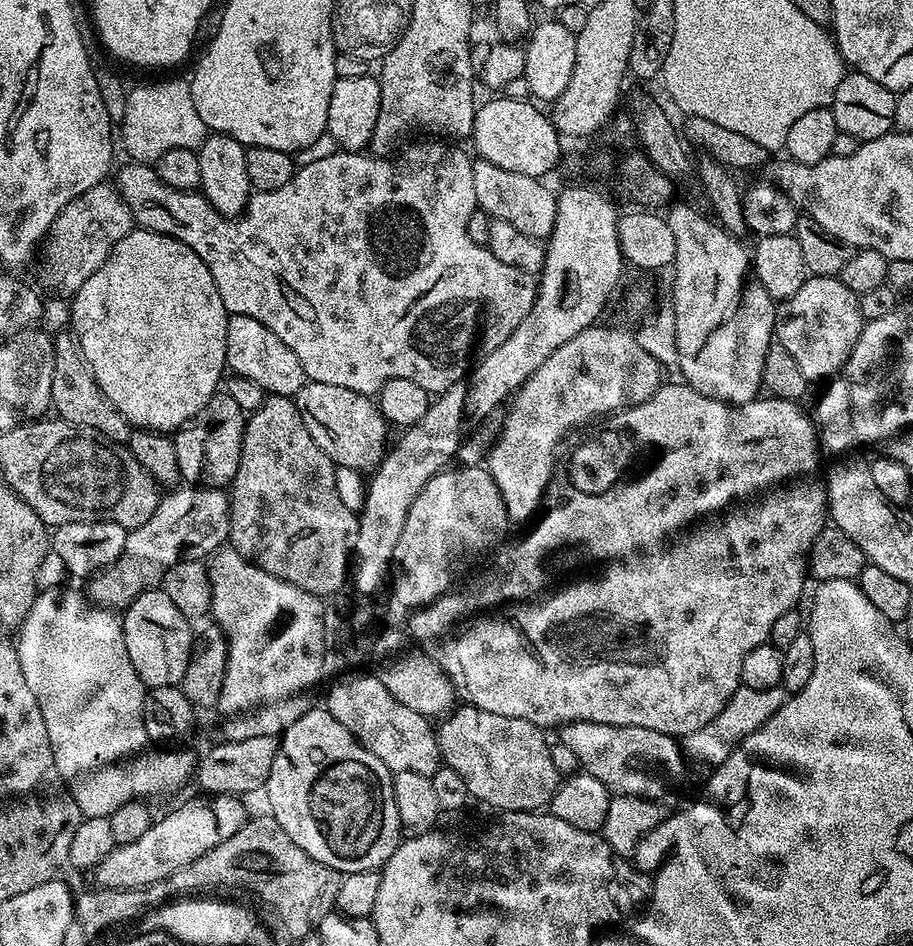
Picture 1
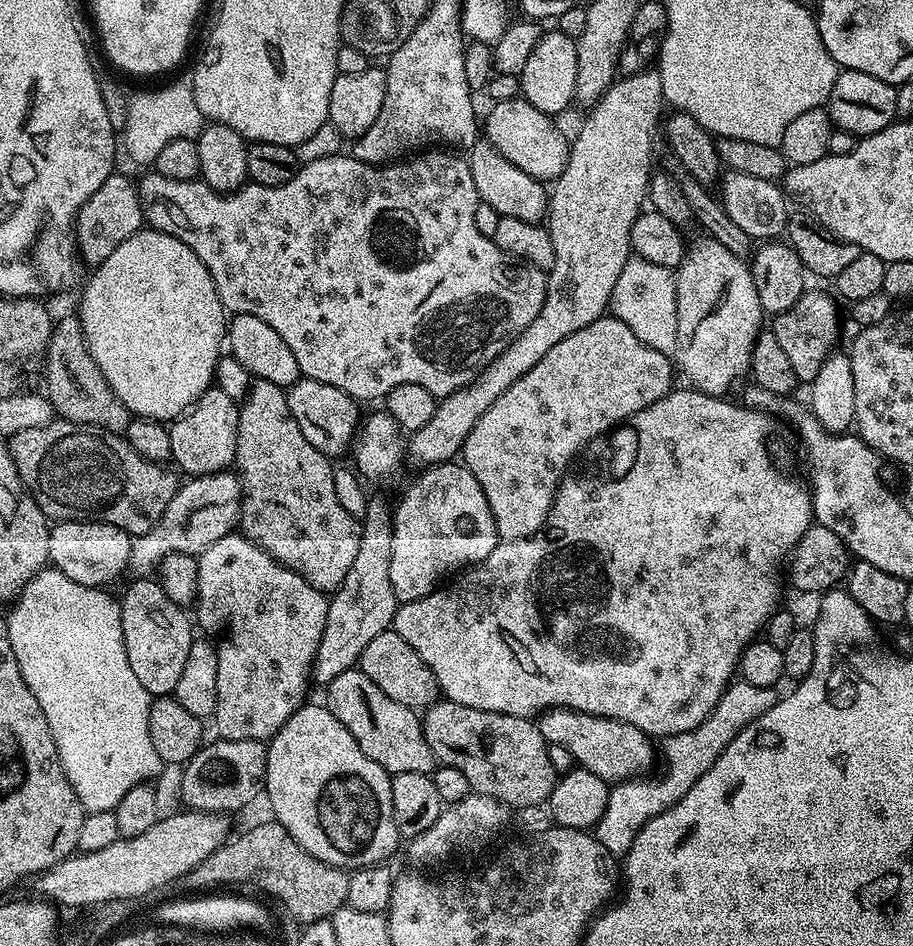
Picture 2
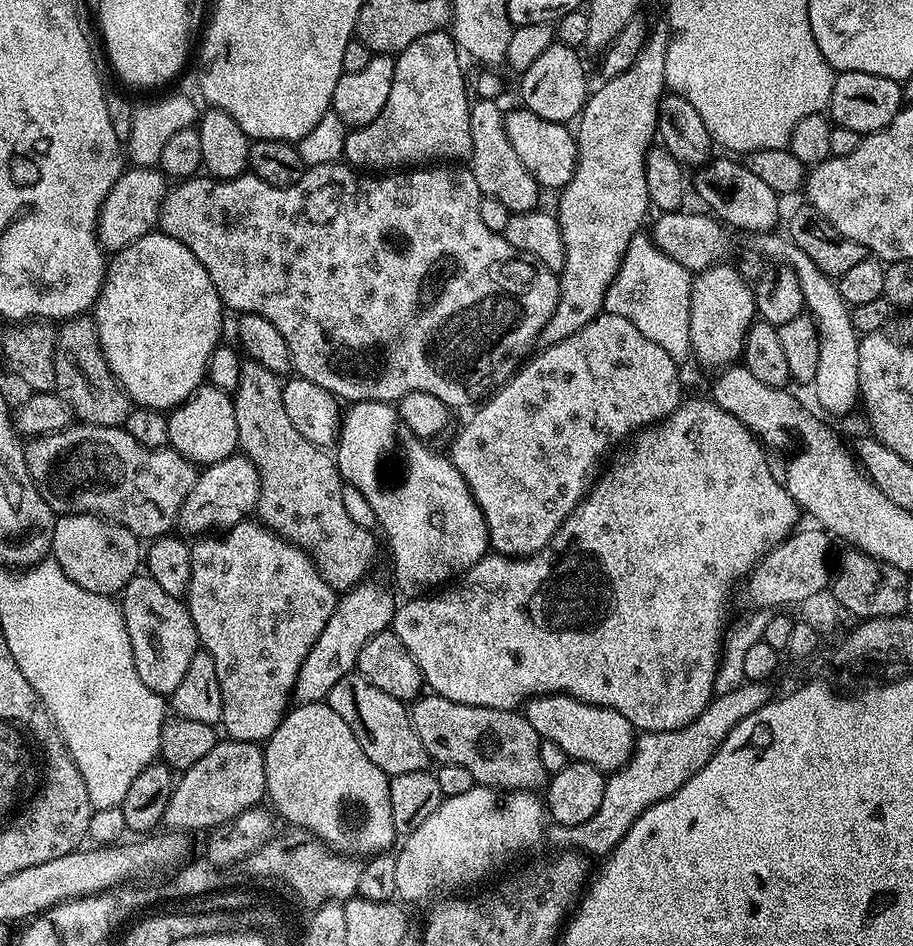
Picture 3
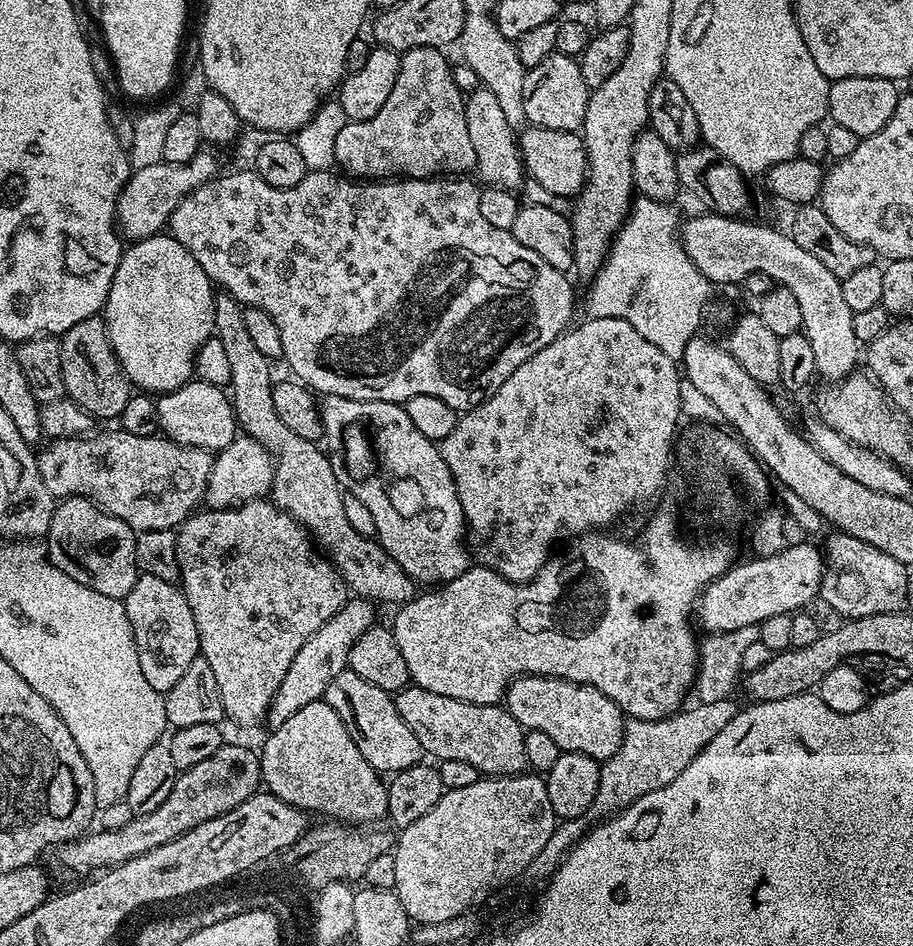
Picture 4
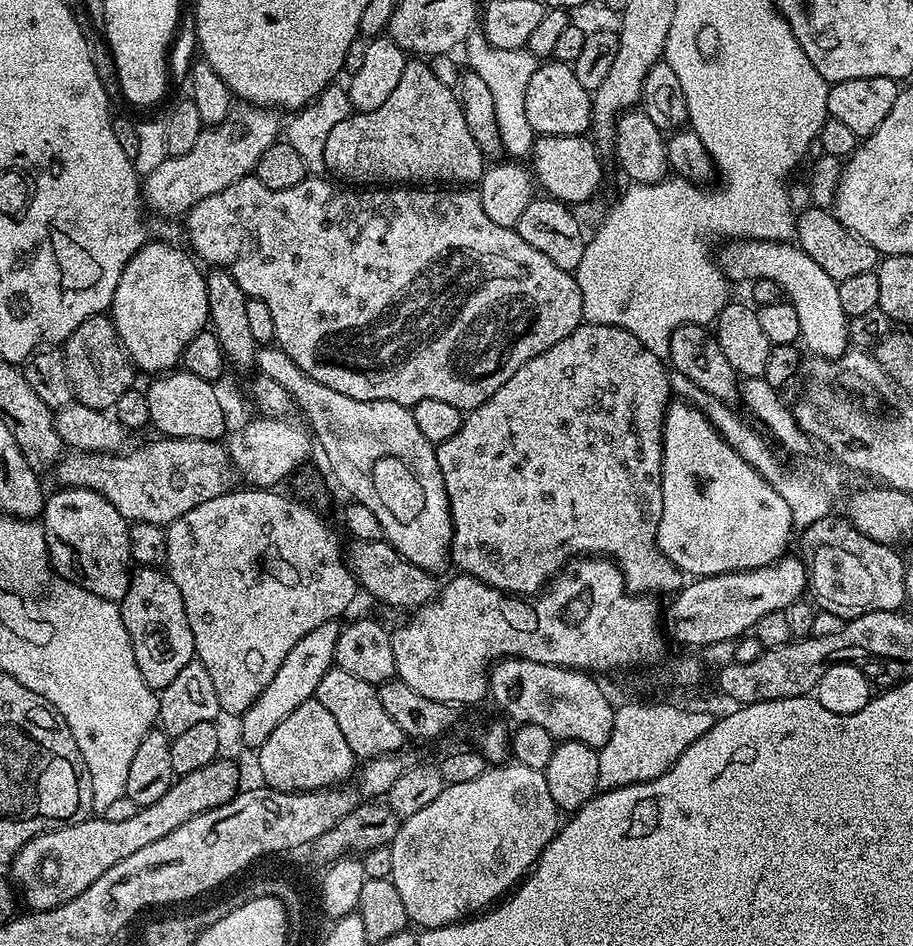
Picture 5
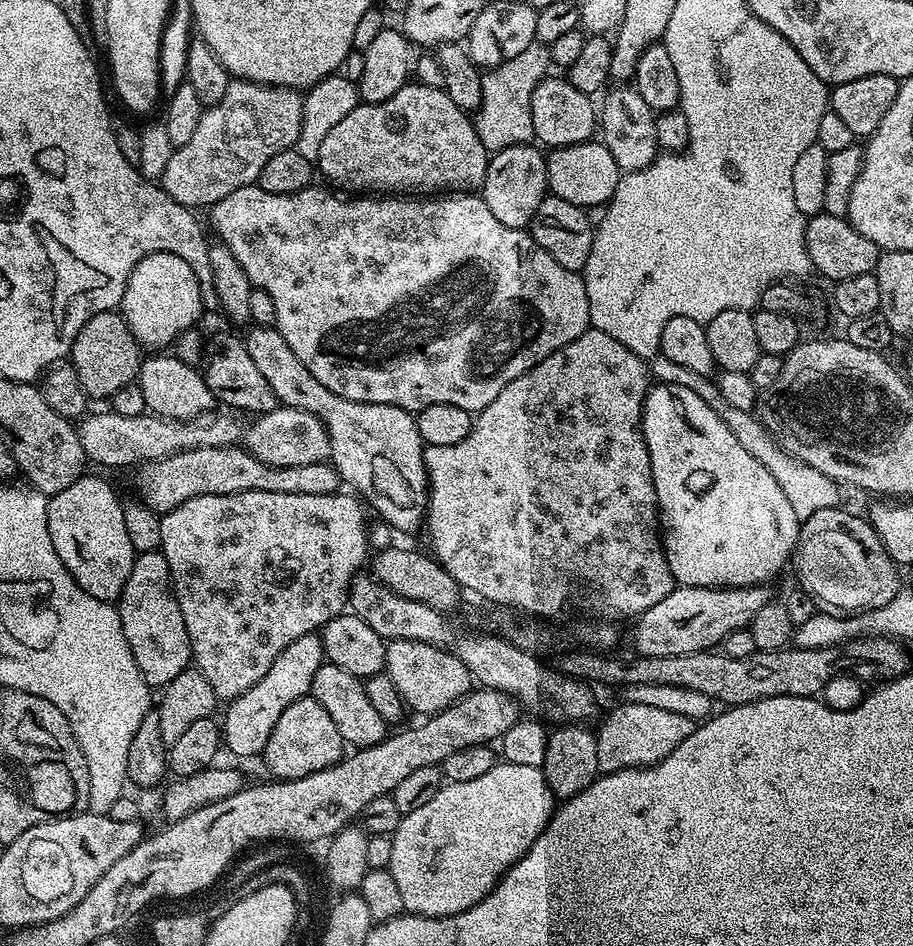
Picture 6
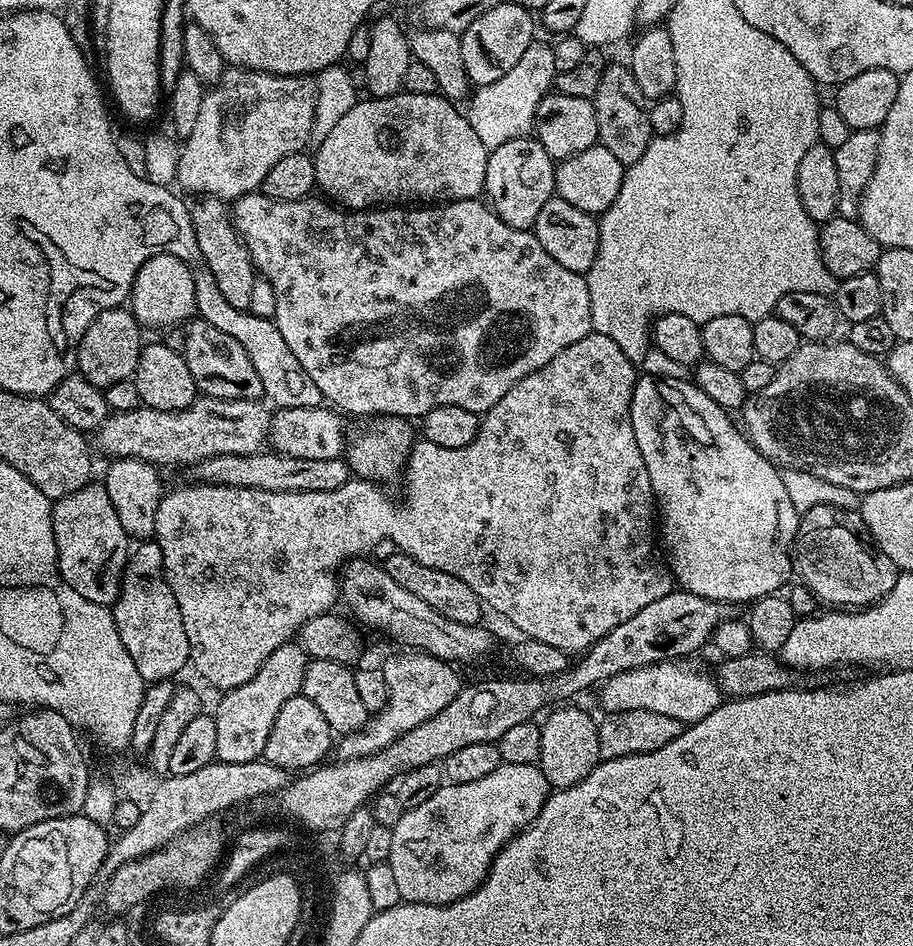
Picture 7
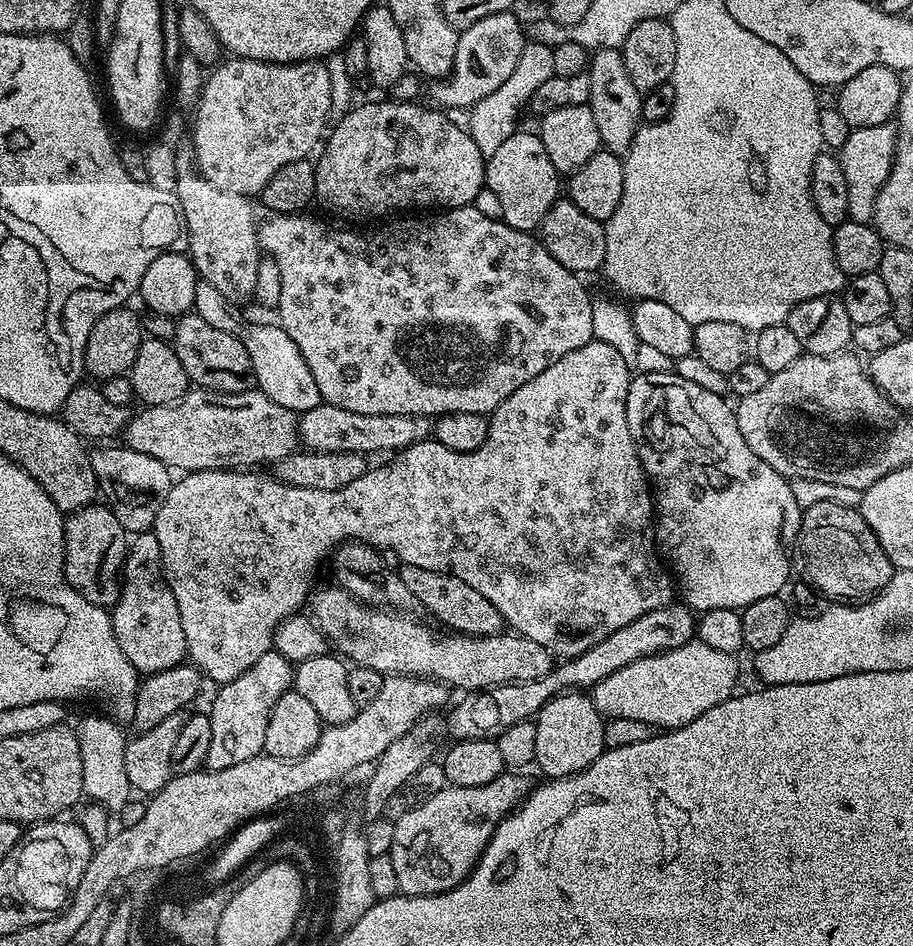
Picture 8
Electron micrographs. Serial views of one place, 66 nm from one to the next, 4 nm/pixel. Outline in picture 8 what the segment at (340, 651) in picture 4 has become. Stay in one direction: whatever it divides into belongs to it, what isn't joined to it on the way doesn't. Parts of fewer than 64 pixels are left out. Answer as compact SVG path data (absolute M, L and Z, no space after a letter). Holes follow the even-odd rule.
M269 650L250 666L238 678L229 684L221 684L215 689L216 697L212 700L212 709L207 709L210 718L210 754L207 770L226 770L226 766L238 766L238 762L246 762L246 758L261 755L266 742L266 726L270 722L270 710L274 710L274 702L282 698L294 684L294 664L287 660L281 652Z

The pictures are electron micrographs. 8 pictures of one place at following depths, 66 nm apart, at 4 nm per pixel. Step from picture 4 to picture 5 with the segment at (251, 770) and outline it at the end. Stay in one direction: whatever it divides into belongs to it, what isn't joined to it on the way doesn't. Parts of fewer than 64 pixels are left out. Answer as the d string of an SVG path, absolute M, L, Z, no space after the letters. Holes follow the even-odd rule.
M218 758L192 774L177 777L158 802L149 808L139 809L134 818L122 822L89 818L57 828L55 832L43 832L35 836L12 859L11 883L18 889L19 895L20 892L24 895L27 907L34 912L50 910L70 902L70 898L78 898L86 886L98 882L98 878L102 878L102 874L106 874L106 870L110 870L110 866L122 858L130 858L130 854L142 850L142 846L150 846L150 842L166 838L170 830L178 830L178 826L196 814L232 800L242 786L240 770L232 761L224 759Z

